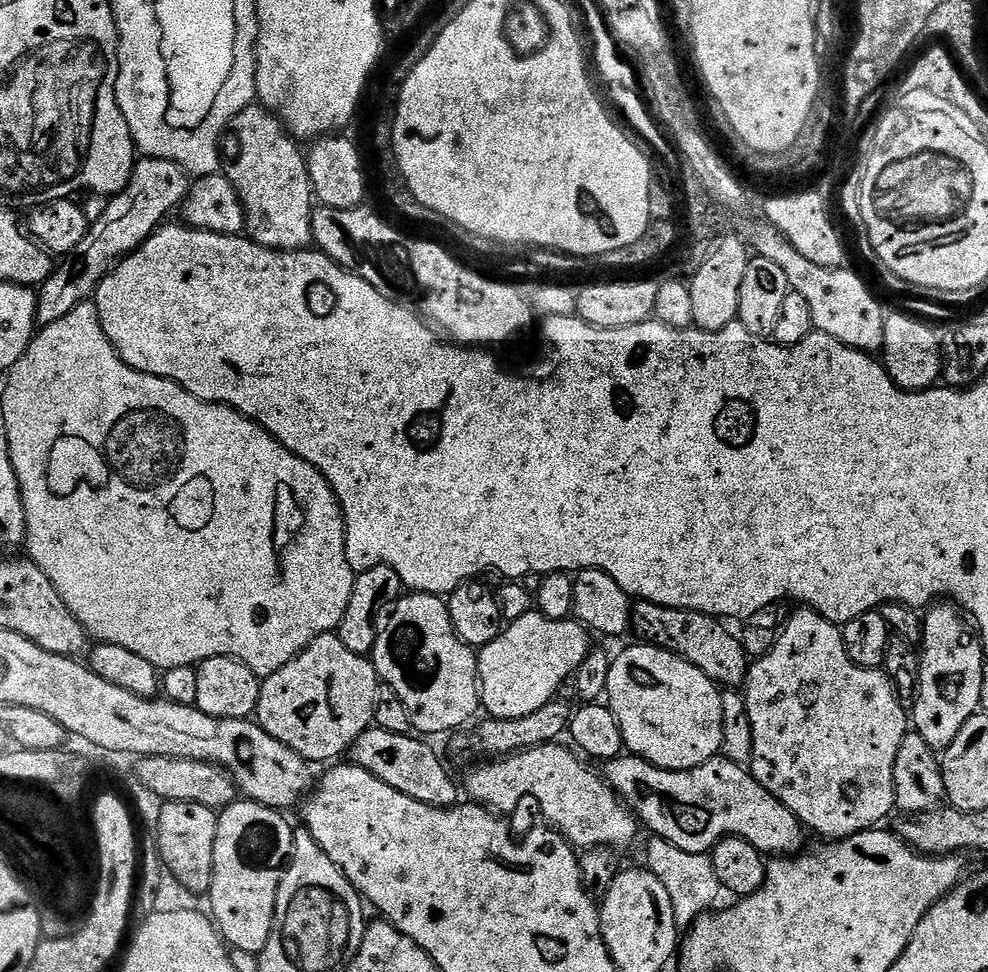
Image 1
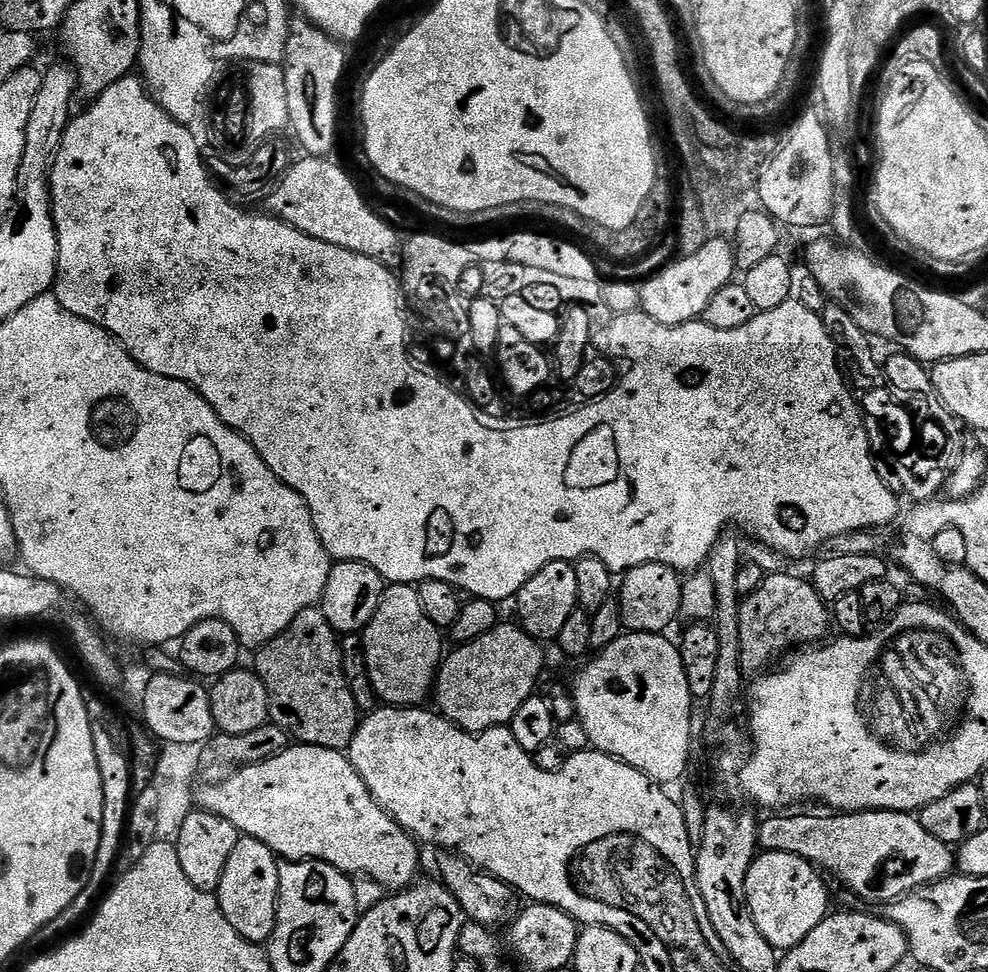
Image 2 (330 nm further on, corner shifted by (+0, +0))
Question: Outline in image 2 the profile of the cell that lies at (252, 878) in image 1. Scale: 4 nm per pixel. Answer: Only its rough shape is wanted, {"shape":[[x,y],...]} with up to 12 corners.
{"shape":[[241,835],[222,870],[226,922],[252,944],[272,939],[280,860]]}

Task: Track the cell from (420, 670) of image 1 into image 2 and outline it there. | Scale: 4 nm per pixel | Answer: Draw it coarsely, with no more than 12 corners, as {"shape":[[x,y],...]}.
{"shape":[[388,584],[364,657],[377,701],[431,697],[446,647],[416,588]]}

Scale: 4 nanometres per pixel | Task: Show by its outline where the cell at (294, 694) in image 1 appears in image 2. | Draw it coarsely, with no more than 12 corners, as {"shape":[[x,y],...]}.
{"shape":[[319,606],[255,653],[268,719],[347,749],[362,716]]}

